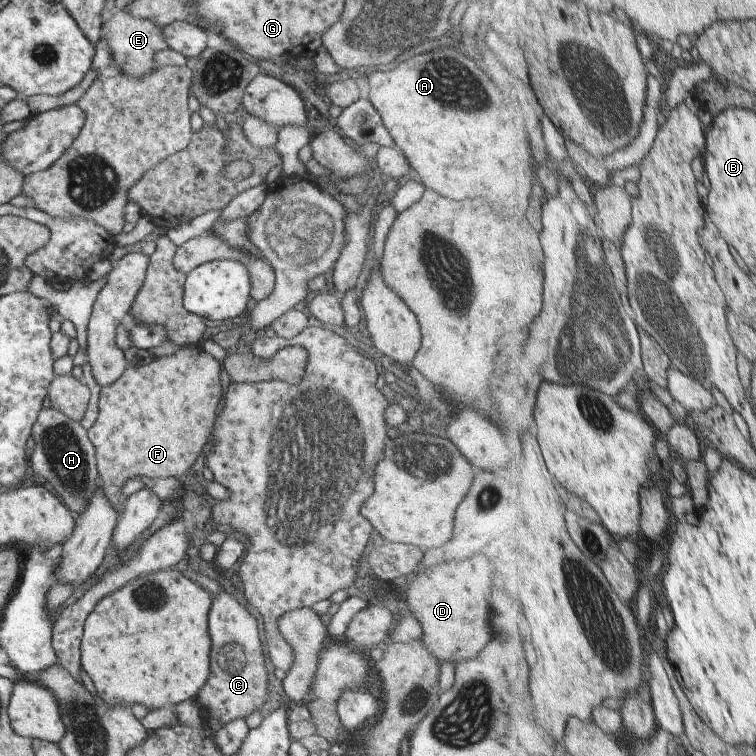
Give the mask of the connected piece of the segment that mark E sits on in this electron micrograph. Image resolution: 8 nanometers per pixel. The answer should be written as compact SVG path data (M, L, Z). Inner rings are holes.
M124 11L118 12L112 16L108 22L102 22L101 40L110 48L111 63L114 66L120 66L120 74L126 78L144 78L150 72L154 72L159 67L156 64L156 55L162 50L168 48L164 36L162 36L162 27L150 20L134 18L130 14L124 14ZM124 66L124 67L122 67Z

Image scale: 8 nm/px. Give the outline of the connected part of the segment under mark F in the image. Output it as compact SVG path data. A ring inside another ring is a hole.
M183 345L173 354L154 356L152 362L126 367L124 374L99 394L98 416L87 430L95 448L99 485L119 515L124 510L122 486L132 478L179 478L187 474L209 441L216 422L216 408L222 398L221 366L200 345Z

